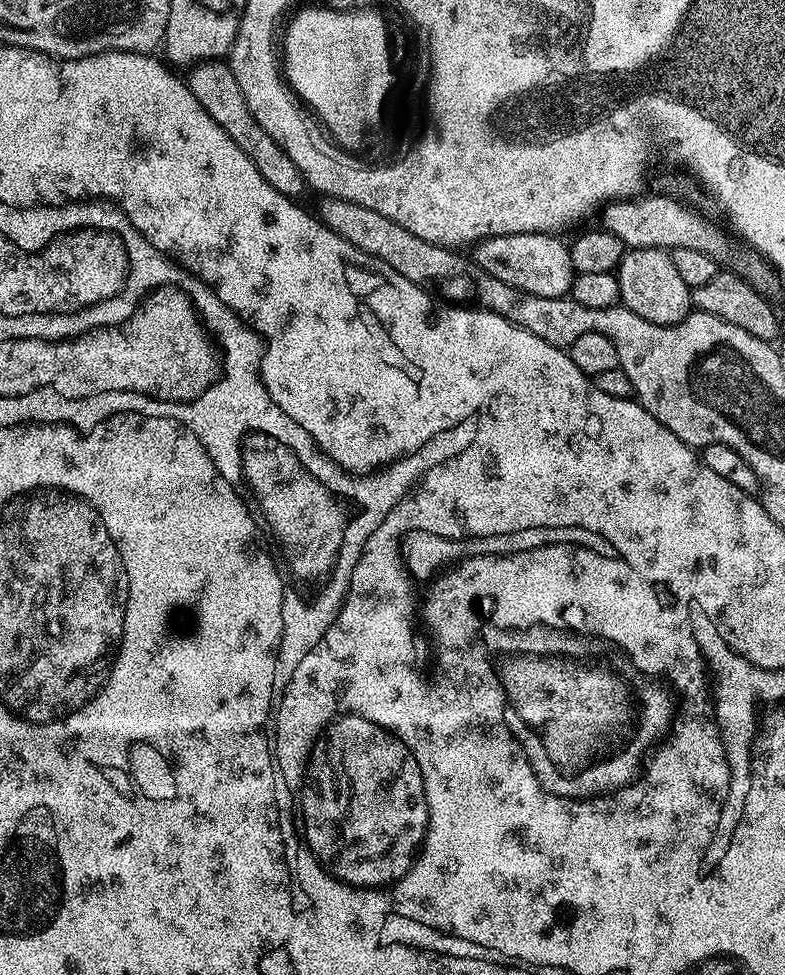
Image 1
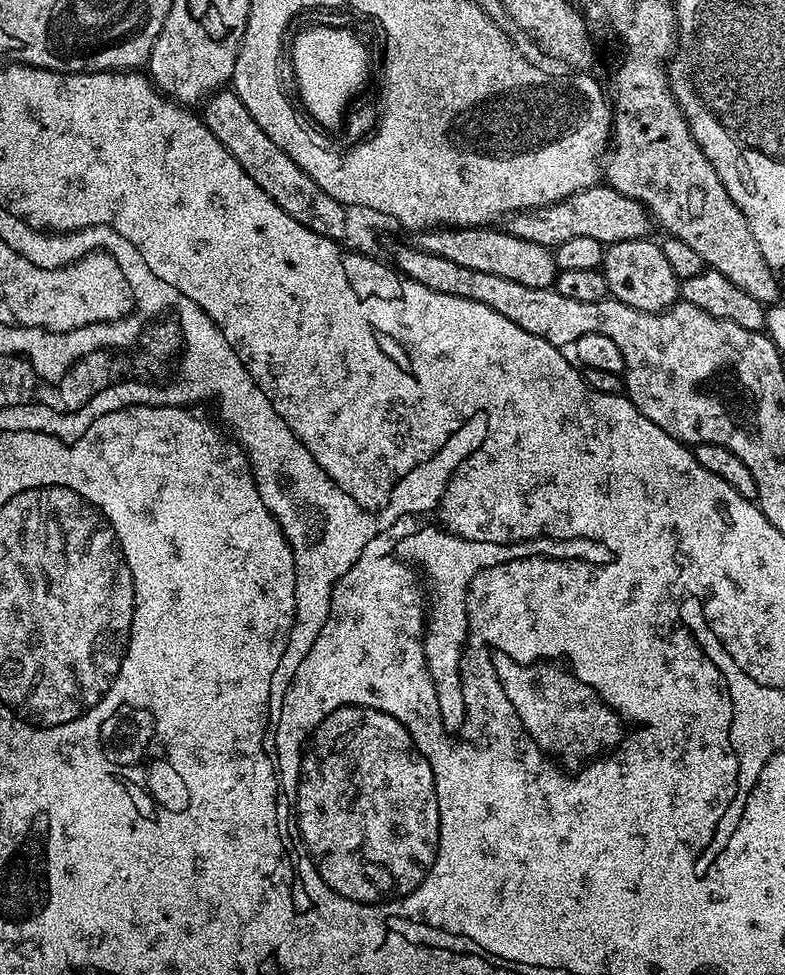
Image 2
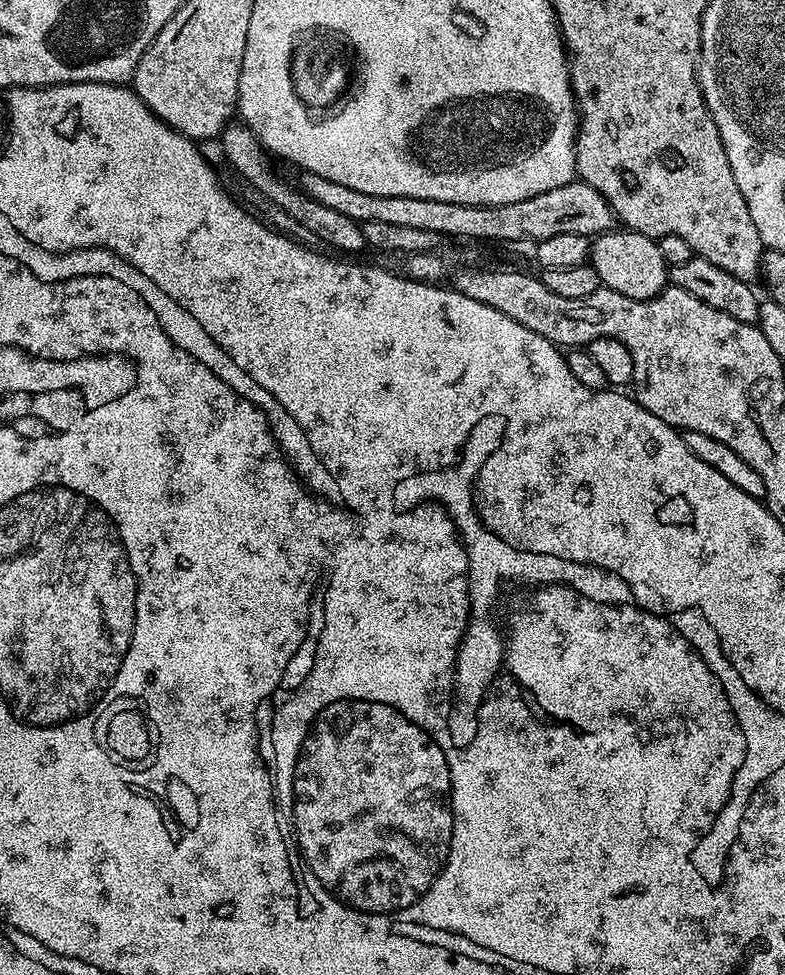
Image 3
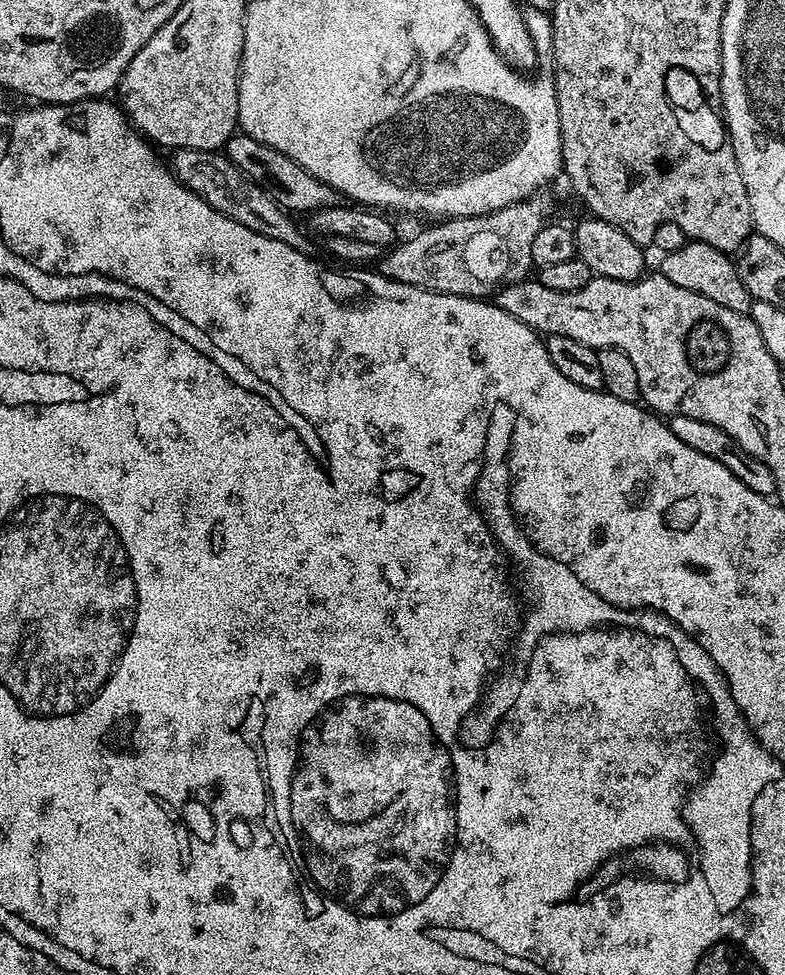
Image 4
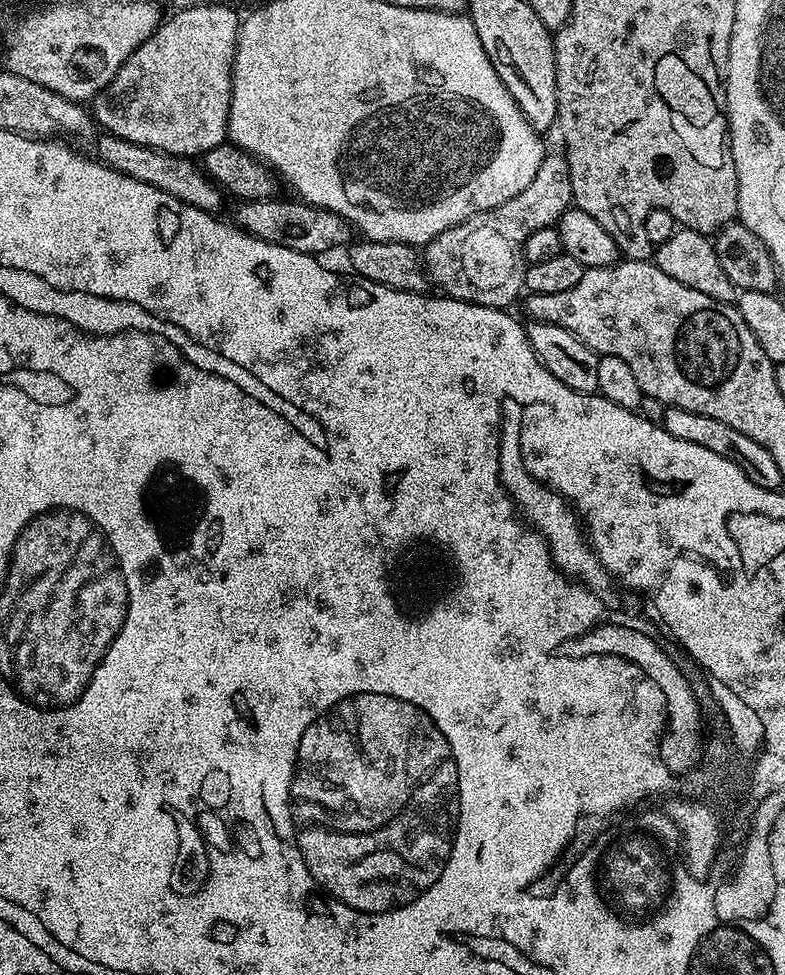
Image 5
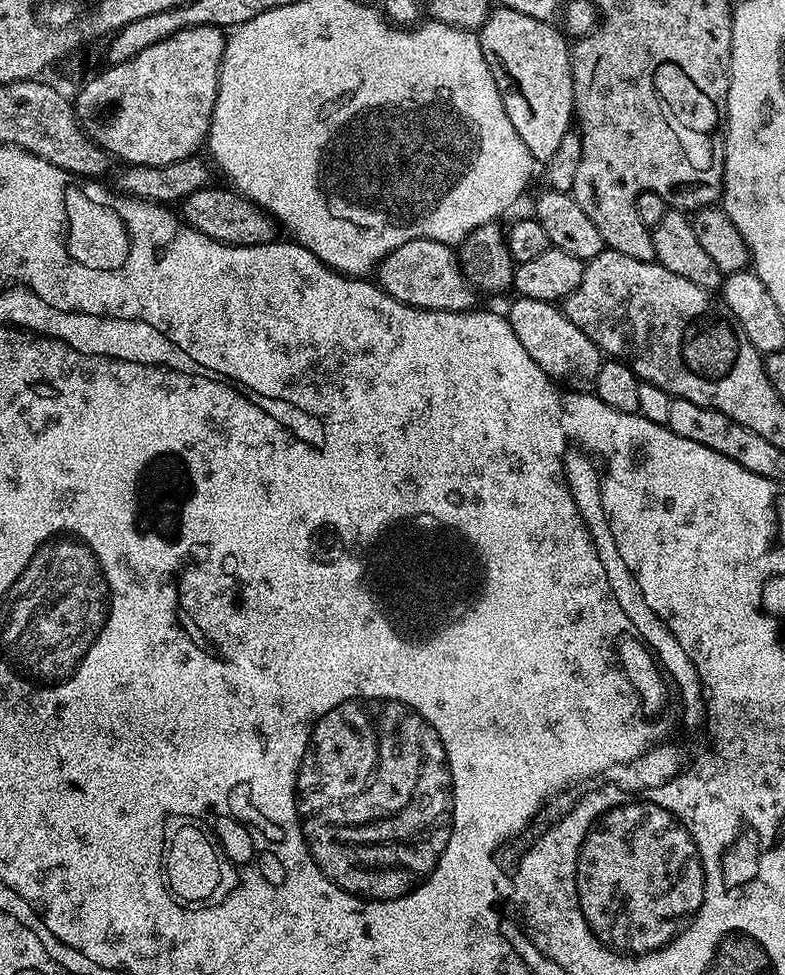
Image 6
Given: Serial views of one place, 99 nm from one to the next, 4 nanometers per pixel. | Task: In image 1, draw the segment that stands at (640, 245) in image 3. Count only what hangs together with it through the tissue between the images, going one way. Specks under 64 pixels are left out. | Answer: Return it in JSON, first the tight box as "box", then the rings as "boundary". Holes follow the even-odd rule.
{"box":[616,248,693,326],"boundary":[[[634,248],[625,251],[616,272],[620,287],[620,304],[629,308],[638,318],[658,326],[670,326],[687,318],[693,311],[692,289],[682,282],[671,255],[663,248]]]}

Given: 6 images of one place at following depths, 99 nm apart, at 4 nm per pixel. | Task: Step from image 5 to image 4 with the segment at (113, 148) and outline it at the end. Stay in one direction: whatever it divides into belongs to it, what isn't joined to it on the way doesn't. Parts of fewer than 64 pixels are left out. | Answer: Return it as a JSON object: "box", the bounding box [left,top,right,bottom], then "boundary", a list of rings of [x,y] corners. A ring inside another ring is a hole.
{"box":[170,148,316,255],"boundary":[[[180,148],[175,149],[171,156],[173,158],[172,164],[170,160],[170,168],[177,180],[191,192],[202,197],[208,205],[213,206],[219,213],[226,214],[232,221],[246,226],[247,229],[254,230],[255,233],[262,234],[263,237],[284,242],[304,255],[316,254],[313,242],[304,234],[305,229],[303,227],[301,227],[302,229],[298,228],[293,221],[295,219],[283,208],[280,208],[252,179],[246,178],[223,153]]]}

